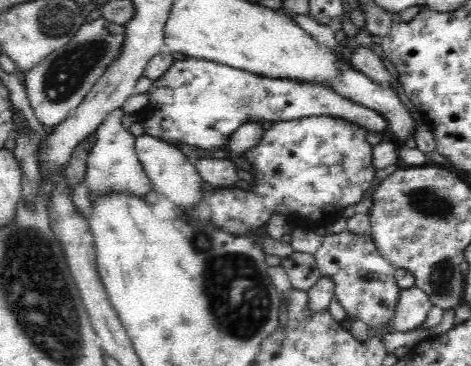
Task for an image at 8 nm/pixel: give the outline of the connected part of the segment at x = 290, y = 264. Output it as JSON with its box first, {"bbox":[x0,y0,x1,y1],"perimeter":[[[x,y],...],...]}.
{"bbox":[280,251,321,293],"perimeter":[[[292,251],[282,258],[280,266],[288,274],[293,289],[307,293],[321,279],[316,260],[309,253]]]}

